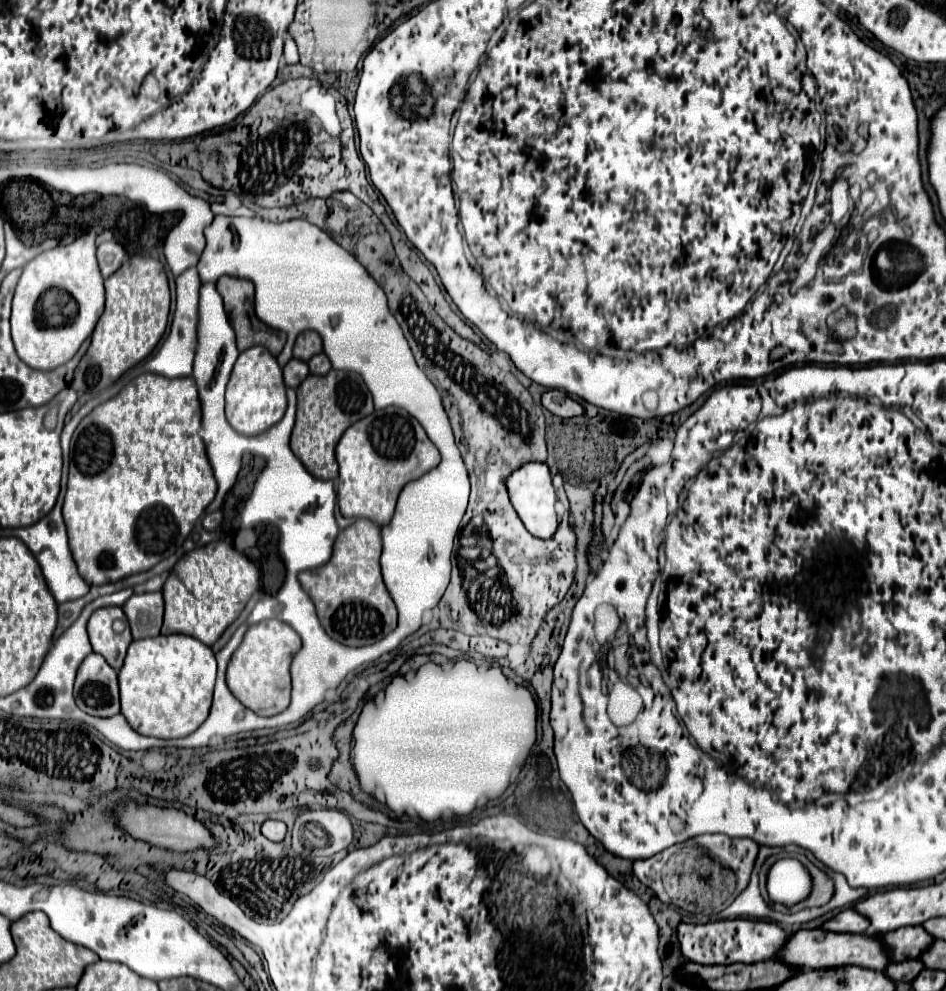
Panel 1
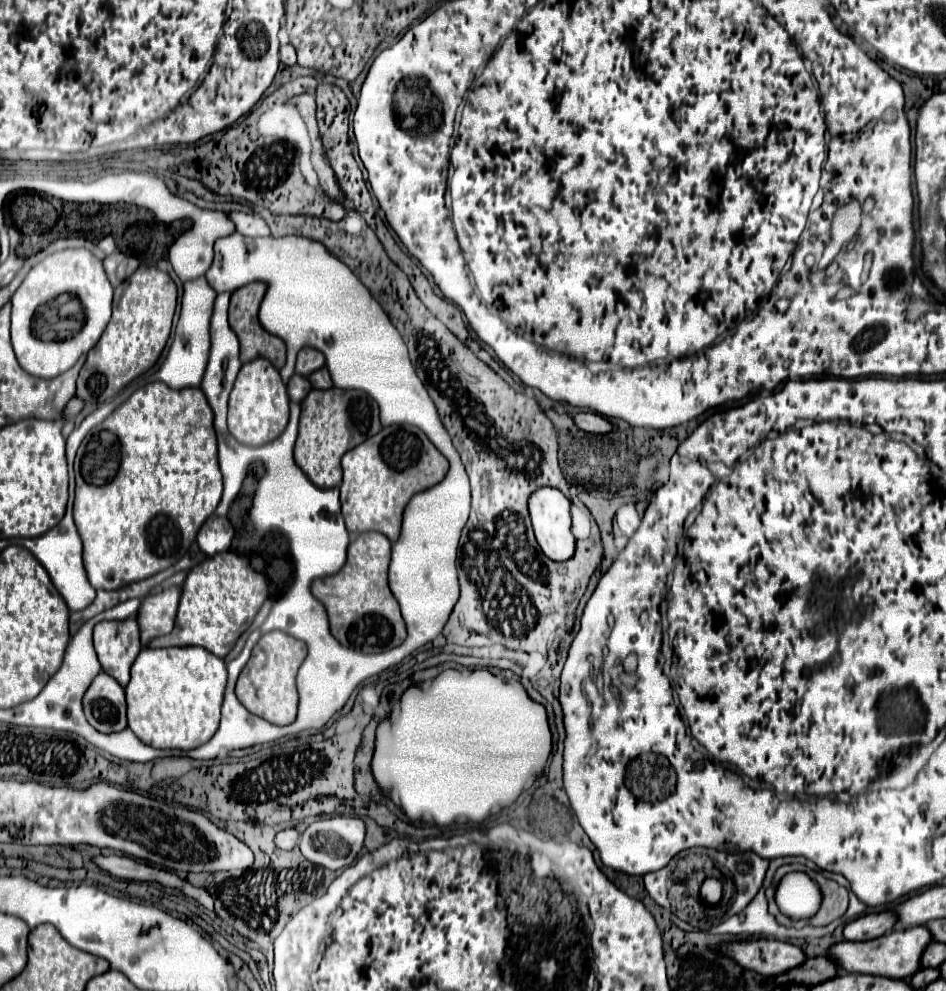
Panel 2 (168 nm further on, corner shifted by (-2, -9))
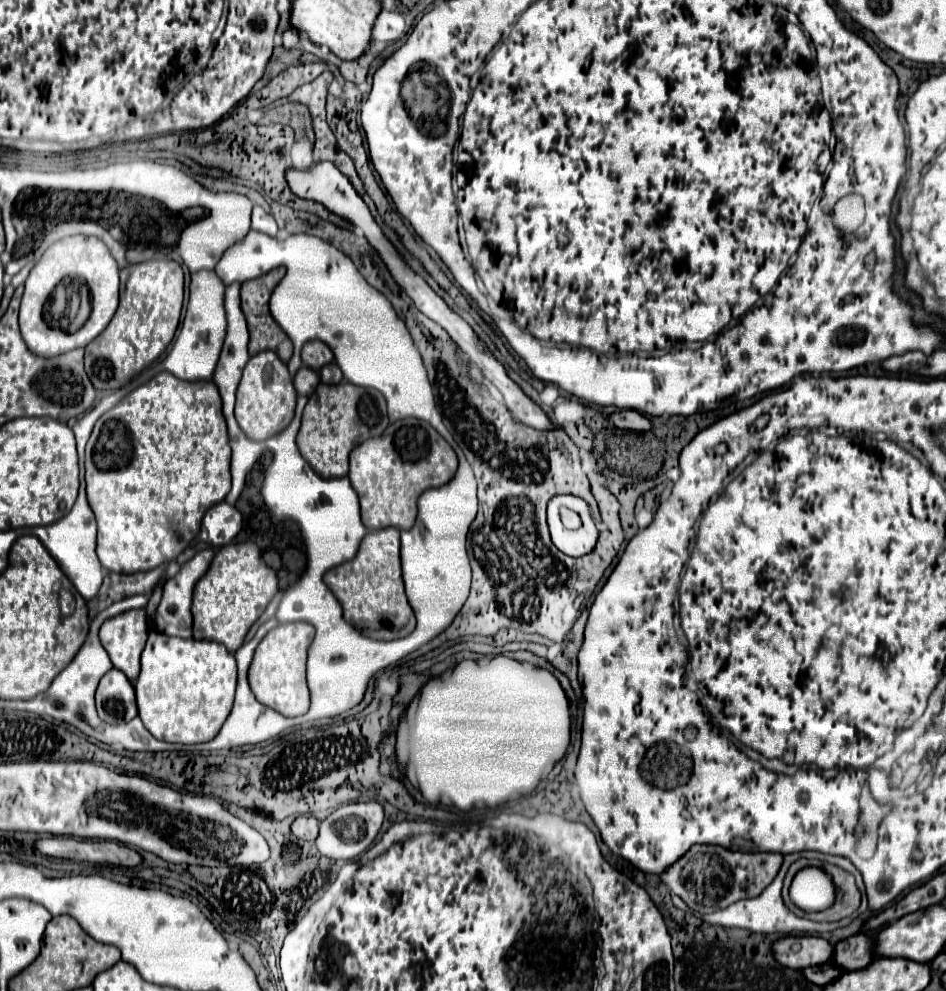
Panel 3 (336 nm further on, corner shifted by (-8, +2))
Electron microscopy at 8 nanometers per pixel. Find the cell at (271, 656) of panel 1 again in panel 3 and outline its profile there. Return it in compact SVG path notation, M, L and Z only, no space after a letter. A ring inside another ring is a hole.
M308 623L278 625L264 635L248 669L248 683L254 697L262 705L276 709L284 717L304 715L310 707L306 687L306 651L312 639L314 639L314 627Z

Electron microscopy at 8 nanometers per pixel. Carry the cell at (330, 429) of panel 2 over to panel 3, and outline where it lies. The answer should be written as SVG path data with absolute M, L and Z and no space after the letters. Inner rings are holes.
M320 383L308 399L296 443L302 457L312 465L312 469L318 475L344 477L348 473L350 451L358 443L380 435L386 427L388 427L388 413L384 395L380 391L358 387L352 383L338 383L338 385Z

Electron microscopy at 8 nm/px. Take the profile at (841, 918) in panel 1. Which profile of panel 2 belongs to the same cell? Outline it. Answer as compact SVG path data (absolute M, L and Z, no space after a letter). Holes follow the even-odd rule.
M888 910L888 912L866 914L846 924L844 938L852 942L866 942L866 940L880 938L882 934L894 930L894 926L896 926L896 912Z

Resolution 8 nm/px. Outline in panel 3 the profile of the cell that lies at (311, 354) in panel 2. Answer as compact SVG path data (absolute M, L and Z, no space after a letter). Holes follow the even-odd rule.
M308 341L304 347L302 347L302 363L306 367L312 367L312 369L320 369L324 367L326 363L330 363L334 357L332 357L332 351L326 343L322 341Z

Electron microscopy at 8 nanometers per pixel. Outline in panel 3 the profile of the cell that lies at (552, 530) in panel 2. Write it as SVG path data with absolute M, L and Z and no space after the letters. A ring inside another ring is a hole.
M554 495L548 503L548 527L552 535L552 543L570 557L582 557L594 549L598 539L598 529L590 517L590 509L582 497L576 495ZM566 505L568 509L576 511L582 519L580 529L566 529L560 521L560 507Z

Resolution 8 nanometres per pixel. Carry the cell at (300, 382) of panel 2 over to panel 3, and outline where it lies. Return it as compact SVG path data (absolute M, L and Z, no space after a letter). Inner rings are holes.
M300 367L296 377L294 377L294 387L298 391L298 395L310 395L320 383L320 375L318 371L310 369L310 367Z

